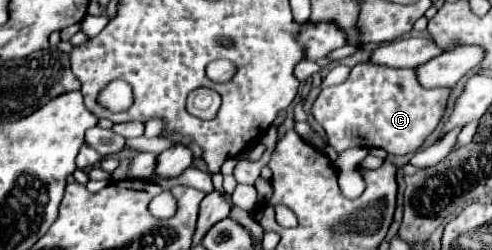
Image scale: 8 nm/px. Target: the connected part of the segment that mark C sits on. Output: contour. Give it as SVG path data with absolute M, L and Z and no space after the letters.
M371 62L357 64L339 86L323 88L313 102L313 116L337 152L351 146L383 148L389 154L411 154L435 130L445 112L449 88L423 88L413 68L387 68Z

